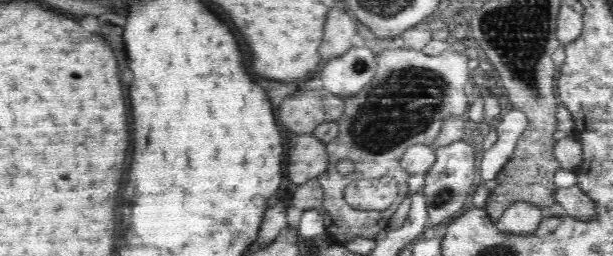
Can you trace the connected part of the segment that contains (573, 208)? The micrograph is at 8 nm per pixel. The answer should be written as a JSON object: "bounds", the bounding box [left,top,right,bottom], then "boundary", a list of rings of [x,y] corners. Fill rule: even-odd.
{"bounds":[555,185,597,220],"boundary":[[[575,185],[569,188],[557,188],[555,197],[563,214],[577,220],[591,220],[597,216],[597,203],[593,202],[581,187]]]}

